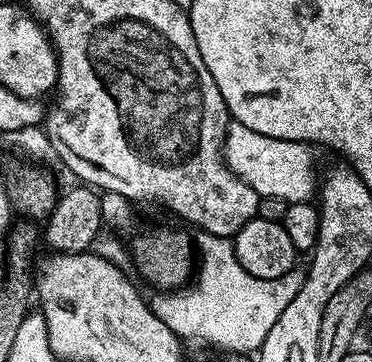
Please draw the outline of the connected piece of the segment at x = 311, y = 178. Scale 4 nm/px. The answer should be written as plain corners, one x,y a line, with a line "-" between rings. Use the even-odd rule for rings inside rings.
229,124
228,133
224,136
224,161
238,175
241,181
250,183
259,197
273,197
293,201
308,201
317,192
318,173
312,166
313,146
302,141
287,141
286,139
270,139
270,135
258,135
258,131
250,131
245,125

